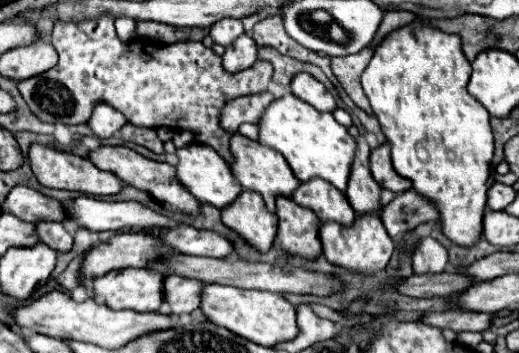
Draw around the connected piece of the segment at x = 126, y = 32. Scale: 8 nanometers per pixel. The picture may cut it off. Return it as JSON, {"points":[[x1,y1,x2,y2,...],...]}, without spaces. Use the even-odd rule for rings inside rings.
{"points":[[120,16,116,20,116,32,118,32,118,36,120,36,122,42,134,40,134,36,136,36,136,20,132,20,128,16]]}

